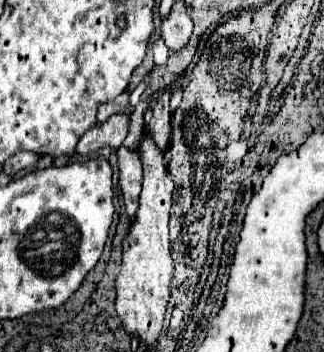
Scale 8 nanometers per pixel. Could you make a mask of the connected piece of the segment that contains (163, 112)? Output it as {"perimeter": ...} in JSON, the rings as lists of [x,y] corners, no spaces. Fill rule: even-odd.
{"perimeter":[[[167,89],[157,99],[157,105],[153,107],[153,113],[151,113],[151,121],[147,125],[149,133],[153,135],[153,141],[163,151],[167,149],[169,139],[171,139],[171,109],[169,109],[169,97],[171,97],[171,91]]]}

